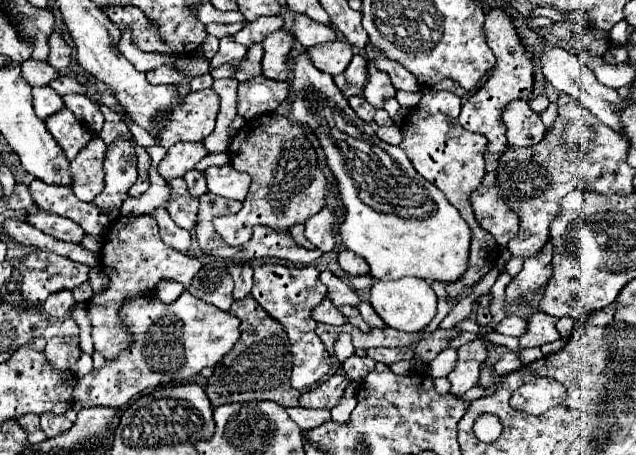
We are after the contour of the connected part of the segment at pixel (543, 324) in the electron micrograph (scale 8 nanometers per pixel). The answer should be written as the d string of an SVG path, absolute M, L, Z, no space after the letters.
M534 312L528 320L528 330L524 336L520 336L520 346L522 348L532 348L532 346L542 346L548 342L554 342L560 338L558 330L556 330L556 318L542 314L542 312Z

